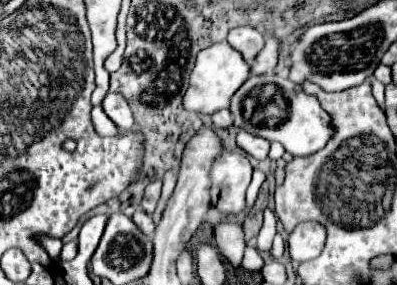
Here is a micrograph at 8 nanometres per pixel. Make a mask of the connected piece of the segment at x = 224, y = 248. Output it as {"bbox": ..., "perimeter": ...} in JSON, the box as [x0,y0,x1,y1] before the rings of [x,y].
{"bbox":[214,221,244,265],"perimeter":[[[220,221],[214,225],[214,235],[216,235],[216,245],[218,251],[232,263],[232,265],[240,265],[242,255],[244,255],[244,229],[242,223],[238,221]]]}

